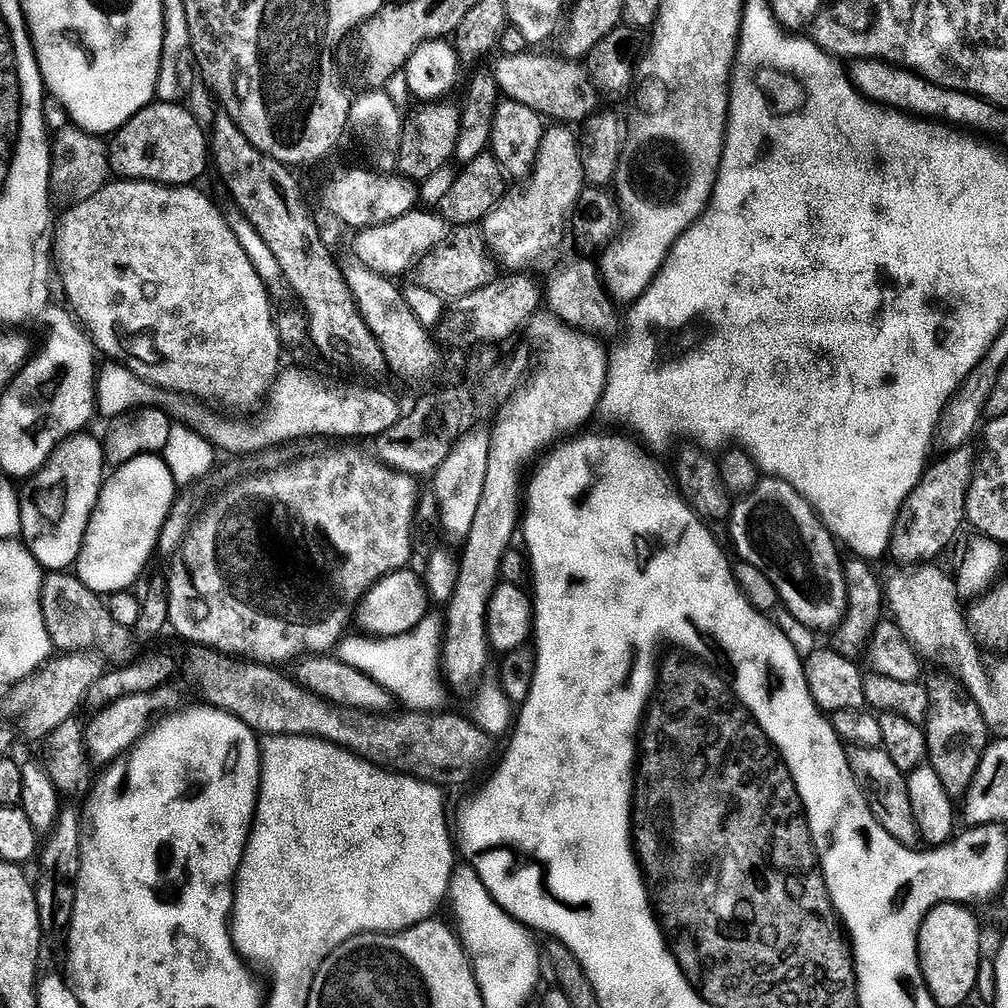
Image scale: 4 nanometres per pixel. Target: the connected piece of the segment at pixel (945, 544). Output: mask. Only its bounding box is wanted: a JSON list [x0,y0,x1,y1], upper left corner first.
[891,446,978,566]

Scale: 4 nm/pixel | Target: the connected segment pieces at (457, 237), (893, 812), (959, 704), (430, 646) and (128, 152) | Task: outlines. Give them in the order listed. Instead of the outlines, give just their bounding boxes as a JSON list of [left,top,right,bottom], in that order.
[[416,225,499,299],[847,747,922,849],[926,684,990,796],[338,614,442,706],[112,102,210,186]]

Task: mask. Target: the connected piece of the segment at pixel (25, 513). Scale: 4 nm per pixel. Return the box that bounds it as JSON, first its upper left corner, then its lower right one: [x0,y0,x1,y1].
[20,434,106,572]

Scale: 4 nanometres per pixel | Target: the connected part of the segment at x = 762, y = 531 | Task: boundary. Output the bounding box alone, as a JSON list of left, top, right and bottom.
[732,482,848,633]

